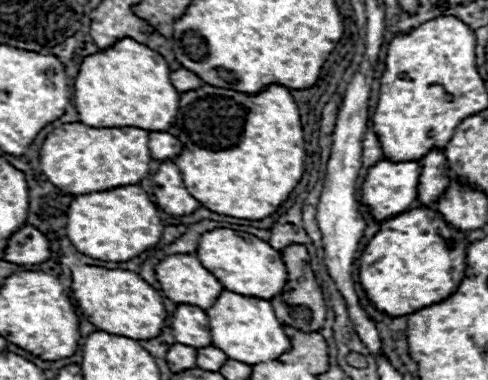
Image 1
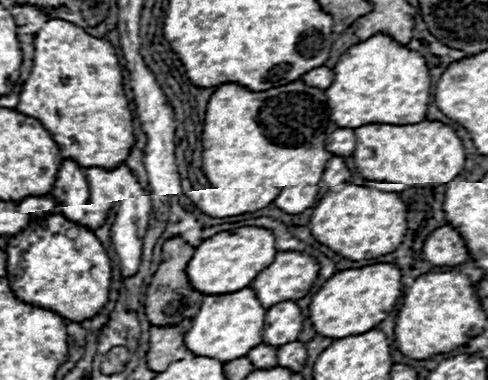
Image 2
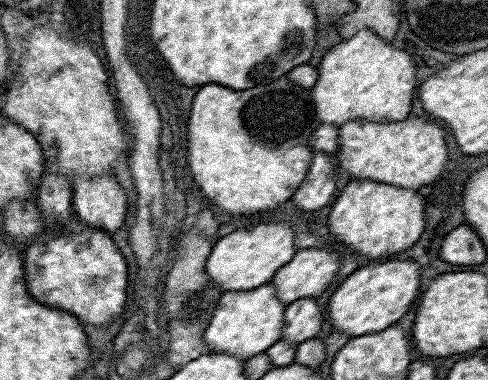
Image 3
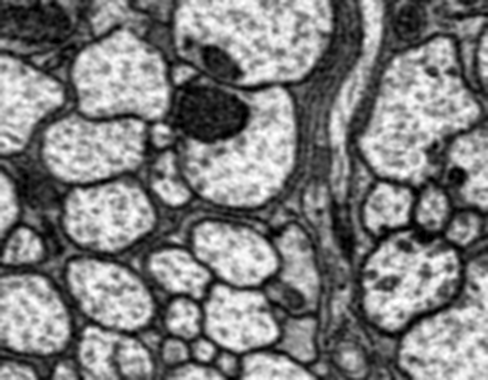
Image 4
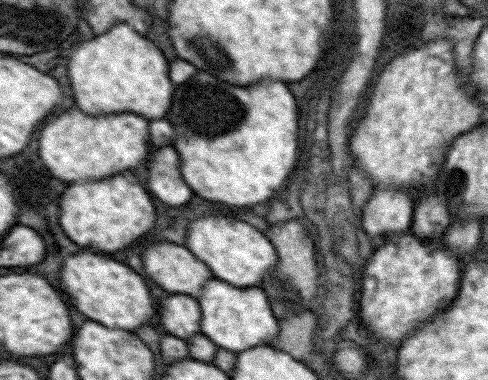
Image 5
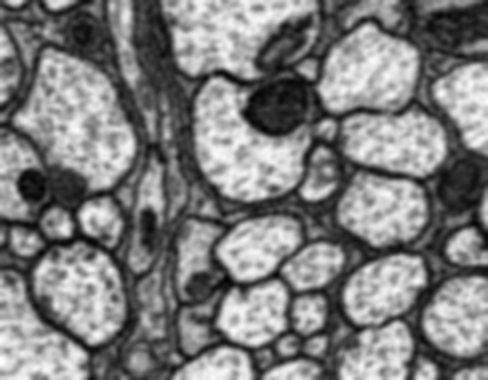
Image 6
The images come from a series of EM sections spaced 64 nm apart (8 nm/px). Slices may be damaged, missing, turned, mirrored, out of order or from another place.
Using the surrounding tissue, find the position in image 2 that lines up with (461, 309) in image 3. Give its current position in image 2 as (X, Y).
(444, 309)

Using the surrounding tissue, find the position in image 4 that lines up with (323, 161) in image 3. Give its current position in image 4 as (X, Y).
(164, 161)

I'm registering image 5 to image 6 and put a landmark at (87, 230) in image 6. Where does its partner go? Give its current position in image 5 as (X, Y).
(400, 230)

